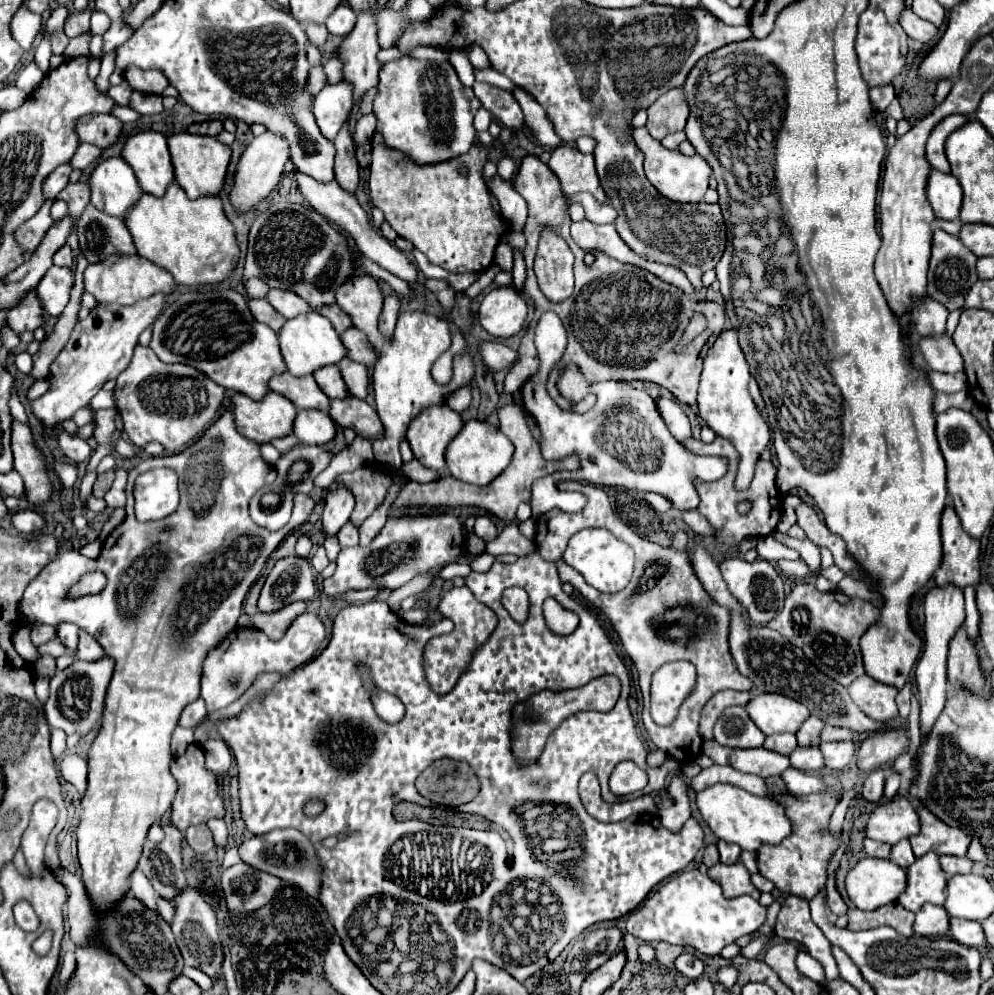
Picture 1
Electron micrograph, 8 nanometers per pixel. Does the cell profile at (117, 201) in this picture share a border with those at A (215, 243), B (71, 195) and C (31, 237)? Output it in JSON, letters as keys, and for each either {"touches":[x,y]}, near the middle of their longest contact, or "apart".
{"A":{"touches":[134,205]},"B":{"touches":[89,190]},"C":"apart"}

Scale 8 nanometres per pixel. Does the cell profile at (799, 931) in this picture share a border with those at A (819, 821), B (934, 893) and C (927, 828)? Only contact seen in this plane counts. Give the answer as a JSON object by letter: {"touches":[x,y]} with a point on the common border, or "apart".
{"A":{"touches":[795,895]},"B":"apart","C":"apart"}

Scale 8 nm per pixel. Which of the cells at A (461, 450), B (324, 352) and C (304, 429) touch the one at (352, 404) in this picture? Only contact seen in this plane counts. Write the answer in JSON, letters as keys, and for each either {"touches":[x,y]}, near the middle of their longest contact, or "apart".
{"A":"apart","B":"apart","C":{"touches":[335,420]}}

